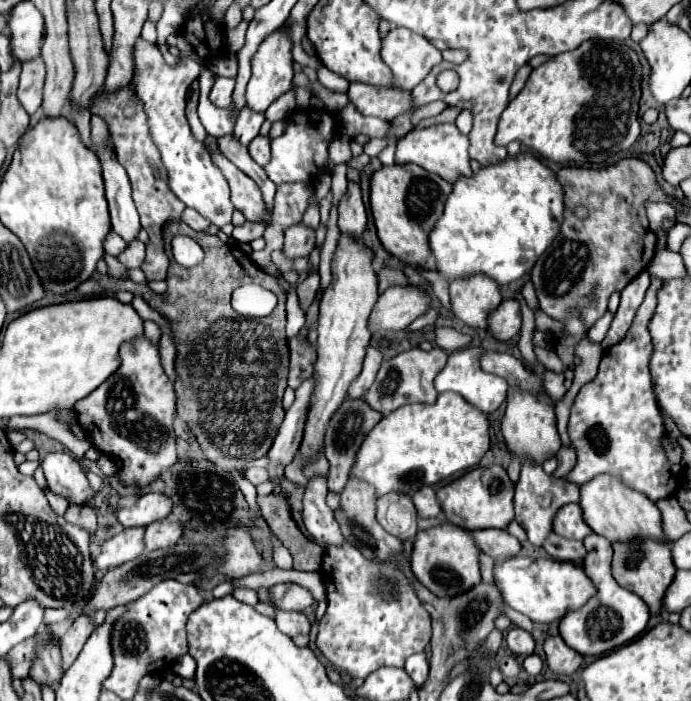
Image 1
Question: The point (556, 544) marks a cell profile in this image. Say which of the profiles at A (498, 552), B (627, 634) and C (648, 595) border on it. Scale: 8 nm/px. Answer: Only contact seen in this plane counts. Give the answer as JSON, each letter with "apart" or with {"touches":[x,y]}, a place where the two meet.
{"A":"apart","B":{"touches":[586,551]},"C":"apart"}

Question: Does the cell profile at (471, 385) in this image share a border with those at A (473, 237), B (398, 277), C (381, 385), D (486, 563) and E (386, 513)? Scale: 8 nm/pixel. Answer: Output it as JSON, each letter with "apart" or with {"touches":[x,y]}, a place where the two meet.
{"A":"apart","B":"apart","C":{"touches":[438,373]},"D":"apart","E":"apart"}

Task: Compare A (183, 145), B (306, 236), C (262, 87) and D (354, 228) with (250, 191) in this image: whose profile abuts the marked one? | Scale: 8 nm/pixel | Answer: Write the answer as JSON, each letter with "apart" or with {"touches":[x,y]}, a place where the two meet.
{"A":{"touches":[223,177]},"B":"apart","C":"apart","D":"apart"}

